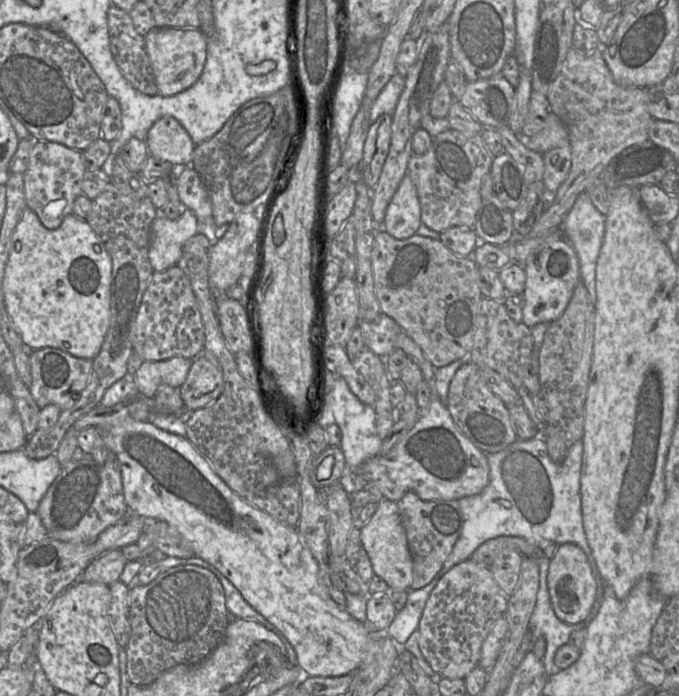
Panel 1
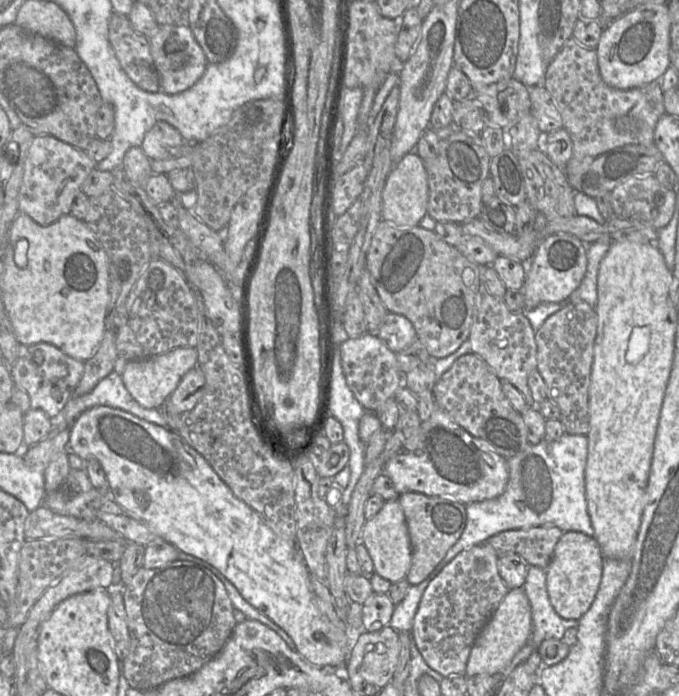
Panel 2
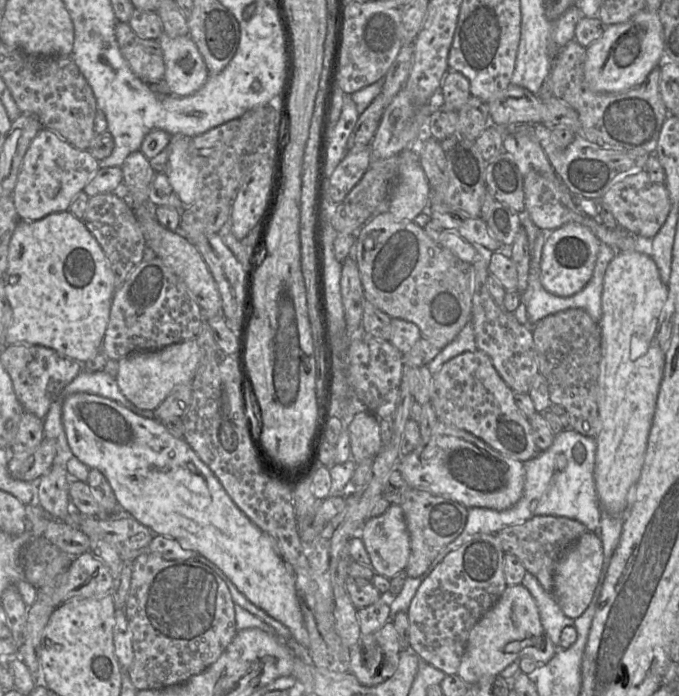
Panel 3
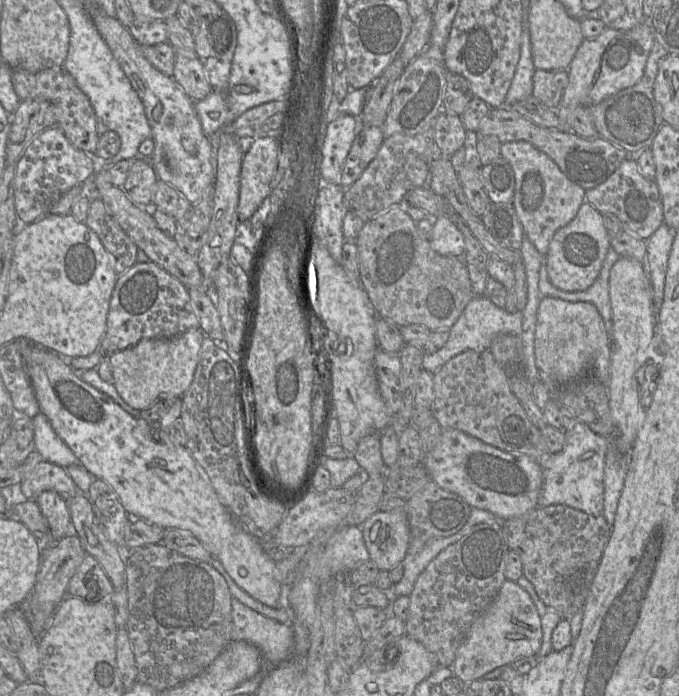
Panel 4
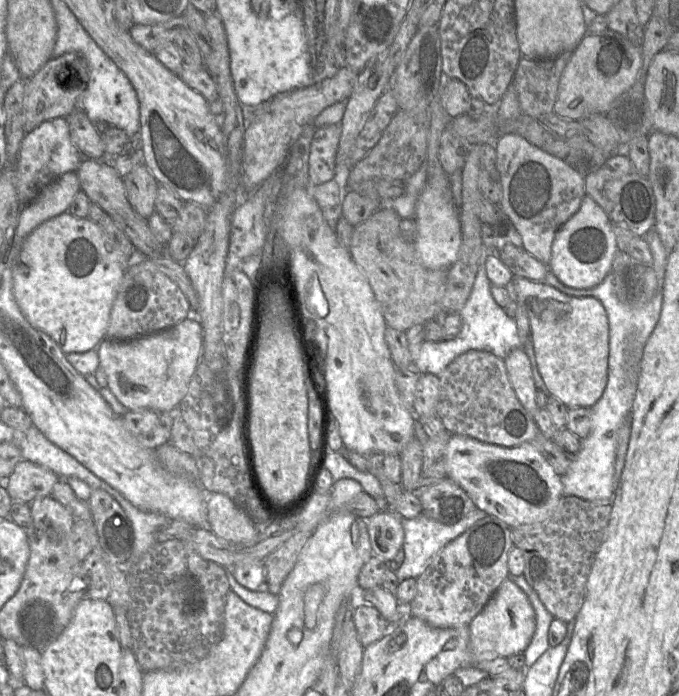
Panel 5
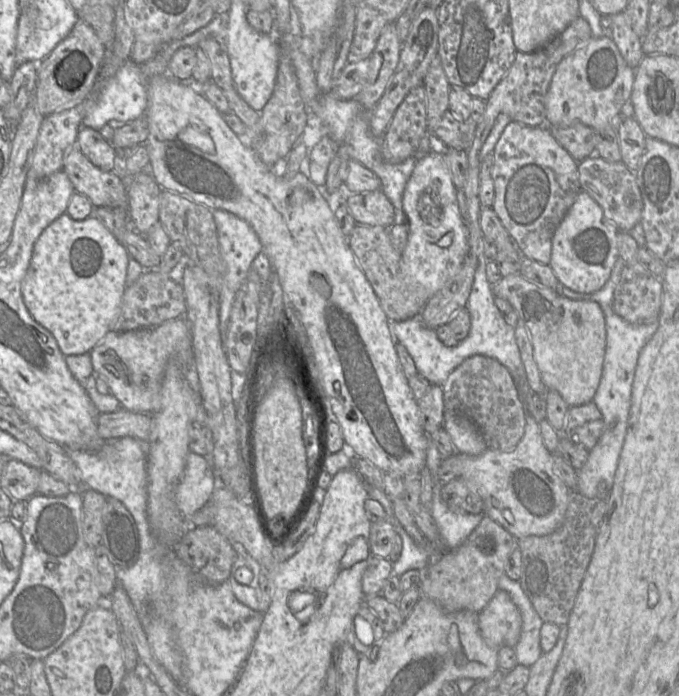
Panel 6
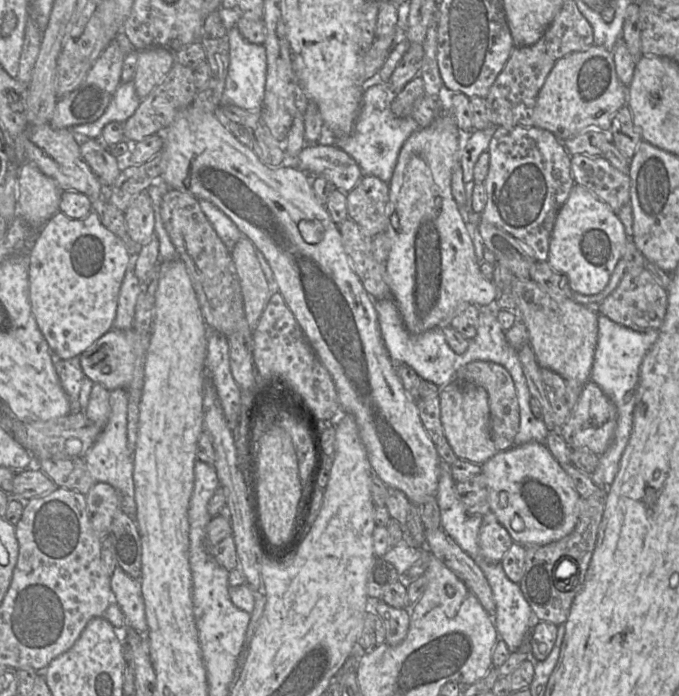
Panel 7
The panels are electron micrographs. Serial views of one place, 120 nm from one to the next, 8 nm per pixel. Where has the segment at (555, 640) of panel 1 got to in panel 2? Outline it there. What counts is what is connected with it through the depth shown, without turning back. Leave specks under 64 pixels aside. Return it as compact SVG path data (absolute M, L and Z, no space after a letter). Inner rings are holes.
M528 566L522 588L531 607L532 632L529 641L511 660L508 670L524 663L545 639L562 640L567 629L578 626L578 620L563 619L552 607L546 588L546 570Z

